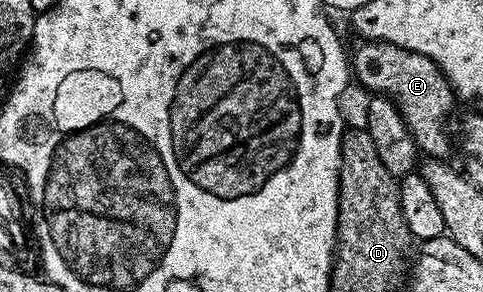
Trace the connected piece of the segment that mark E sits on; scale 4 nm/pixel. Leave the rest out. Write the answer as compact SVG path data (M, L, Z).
M363 40L361 44L352 53L352 73L358 76L355 77L357 84L371 94L389 97L398 106L408 131L427 158L449 158L452 133L446 130L446 124L450 121L456 94L444 70L430 56L425 57L387 41Z

